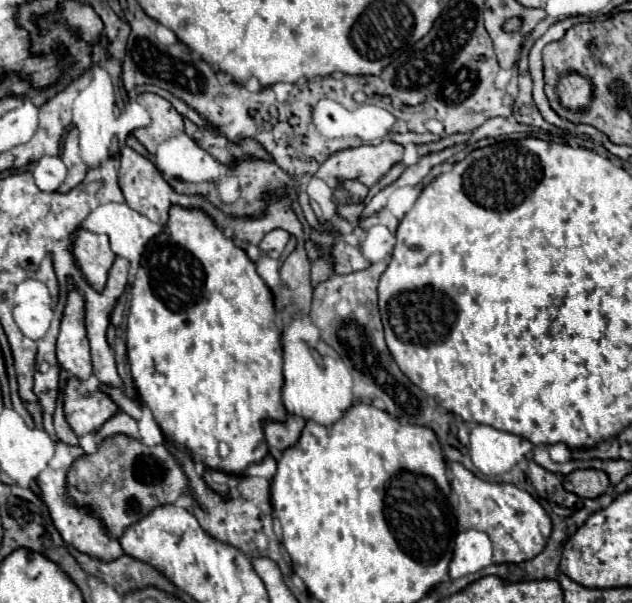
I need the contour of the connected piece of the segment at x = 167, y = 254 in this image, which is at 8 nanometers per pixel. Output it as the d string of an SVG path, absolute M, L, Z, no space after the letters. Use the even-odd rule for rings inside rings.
M173 205L163 231L147 243L147 249L141 257L141 265L137 269L135 281L131 285L131 305L129 305L127 333L125 335L127 335L129 369L131 369L131 377L135 381L137 393L139 393L141 401L153 411L153 417L159 423L163 433L167 433L173 441L177 441L177 443L185 445L187 449L191 449L193 455L197 459L201 459L207 467L217 467L225 473L243 471L251 463L257 463L267 455L263 423L267 419L283 421L287 417L287 411L285 411L283 401L281 401L283 359L281 359L281 333L275 325L273 297L271 297L269 287L259 277L255 263L247 257L247 253L243 249L239 249L235 245L235 241L231 237L223 235L223 231L215 225L215 221L211 221L211 217L207 217L207 213L203 213L203 209L179 209L179 205ZM219 443L229 445L229 455L227 457L219 455Z

